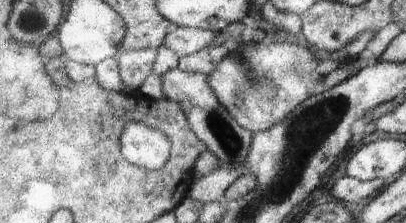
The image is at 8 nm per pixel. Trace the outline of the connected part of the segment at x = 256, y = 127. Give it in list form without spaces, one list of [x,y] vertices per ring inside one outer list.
[[[275,25],[263,42],[250,41],[230,53],[210,76],[212,86],[244,127],[254,134],[269,131],[284,122],[309,94],[315,94],[309,88],[315,88],[321,78],[317,74],[317,58],[309,62],[313,54],[317,53],[304,40]]]

